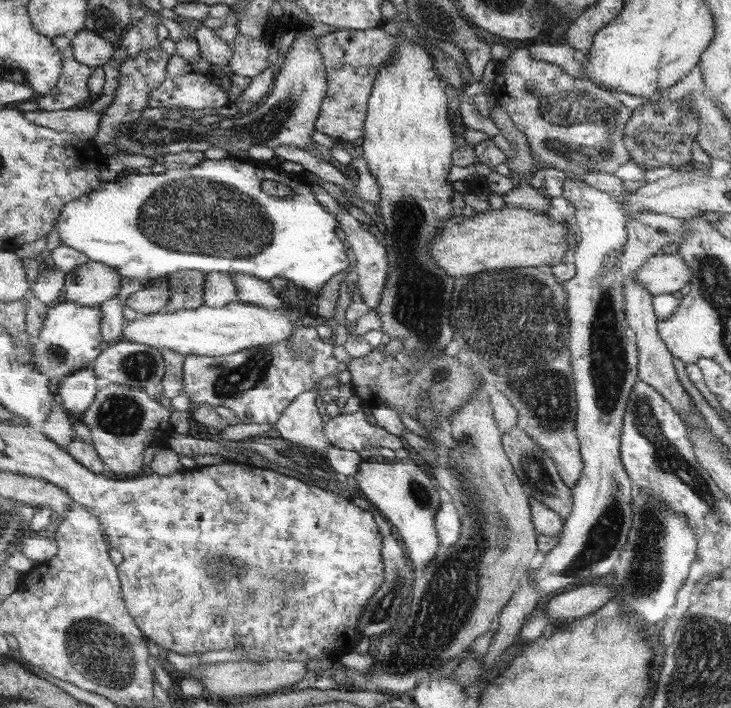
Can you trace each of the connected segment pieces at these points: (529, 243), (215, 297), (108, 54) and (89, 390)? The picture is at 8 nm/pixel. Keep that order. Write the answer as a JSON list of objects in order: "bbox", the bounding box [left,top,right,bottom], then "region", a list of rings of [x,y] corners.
[{"bbox":[431,205,572,276],"region":[[[505,205],[499,209],[489,209],[464,221],[449,222],[441,233],[431,241],[431,256],[449,276],[471,276],[485,270],[514,269],[547,266],[572,254],[567,244],[569,226],[557,222],[549,214],[527,208]]]},{"bbox":[205,273,239,307],"region":[[[206,273],[205,278],[205,305],[222,307],[239,299],[237,285],[229,273]]]},{"bbox":[71,28,118,68],"region":[[[85,28],[71,37],[71,47],[77,61],[95,68],[111,62],[118,46]]]},{"bbox":[57,364,103,414],"region":[[[89,364],[87,368],[83,368],[83,370],[79,370],[58,382],[57,393],[68,412],[85,414],[95,402],[102,384],[103,382],[95,372],[93,364]]]}]

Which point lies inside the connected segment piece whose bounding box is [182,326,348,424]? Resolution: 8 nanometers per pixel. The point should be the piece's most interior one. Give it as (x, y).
(258, 384)

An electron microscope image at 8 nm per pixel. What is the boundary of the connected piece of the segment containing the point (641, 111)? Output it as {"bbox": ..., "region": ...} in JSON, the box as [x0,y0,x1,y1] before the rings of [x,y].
{"bbox":[625,98,701,170],"region":[[[660,98],[632,110],[631,120],[625,128],[628,150],[632,152],[631,161],[645,170],[655,168],[683,169],[691,162],[691,146],[697,142],[701,124],[699,116],[691,110],[687,98],[667,100]]]}

